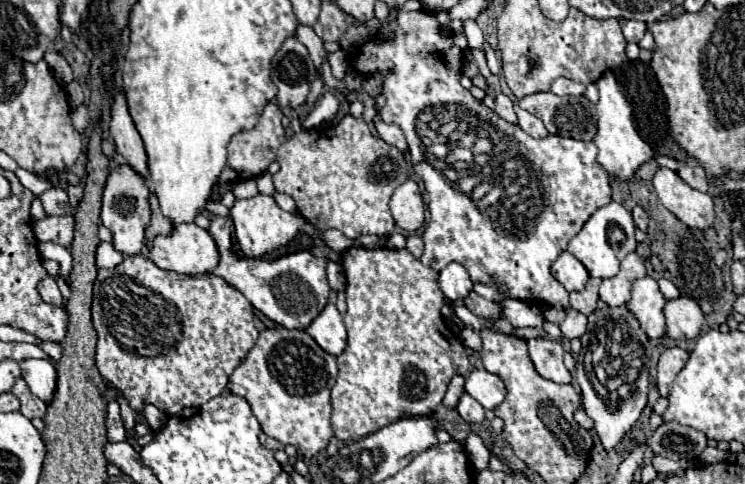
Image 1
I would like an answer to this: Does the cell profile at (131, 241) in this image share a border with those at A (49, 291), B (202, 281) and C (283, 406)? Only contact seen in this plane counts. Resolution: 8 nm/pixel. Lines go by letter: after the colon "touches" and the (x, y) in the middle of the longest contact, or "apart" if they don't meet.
A: apart
B: touches (134, 254)
C: apart

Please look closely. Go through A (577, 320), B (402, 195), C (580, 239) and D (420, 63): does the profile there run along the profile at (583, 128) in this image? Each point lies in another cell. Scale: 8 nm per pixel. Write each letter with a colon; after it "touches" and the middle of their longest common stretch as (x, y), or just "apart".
A: apart
B: apart
C: apart
D: touches (570, 137)

